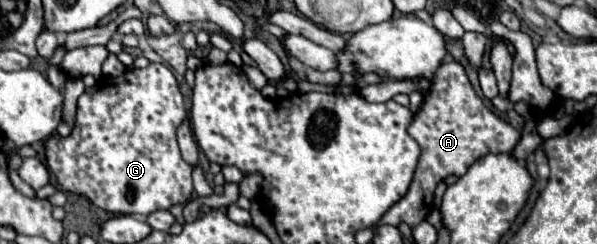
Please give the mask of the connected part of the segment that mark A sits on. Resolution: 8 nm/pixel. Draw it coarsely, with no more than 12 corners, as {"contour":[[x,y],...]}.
{"contour":[[459,62],[437,68],[407,132],[421,158],[379,224],[417,226],[433,192],[519,140]]}

